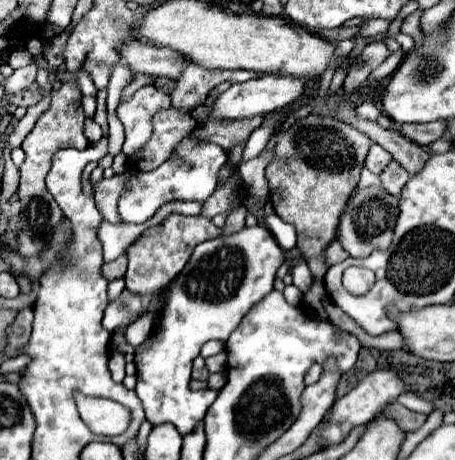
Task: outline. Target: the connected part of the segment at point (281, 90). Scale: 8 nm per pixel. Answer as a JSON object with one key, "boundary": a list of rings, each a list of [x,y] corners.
{"boundary":[[[263,75],[259,79],[251,79],[245,83],[233,83],[225,93],[217,97],[213,103],[213,113],[209,119],[243,119],[253,115],[267,115],[285,105],[291,105],[305,93],[307,79],[305,77],[287,77],[287,75]]]}

